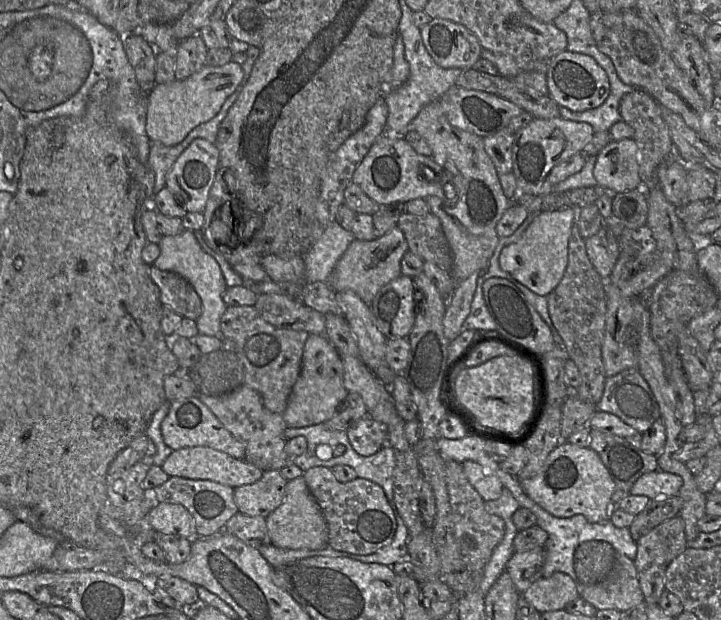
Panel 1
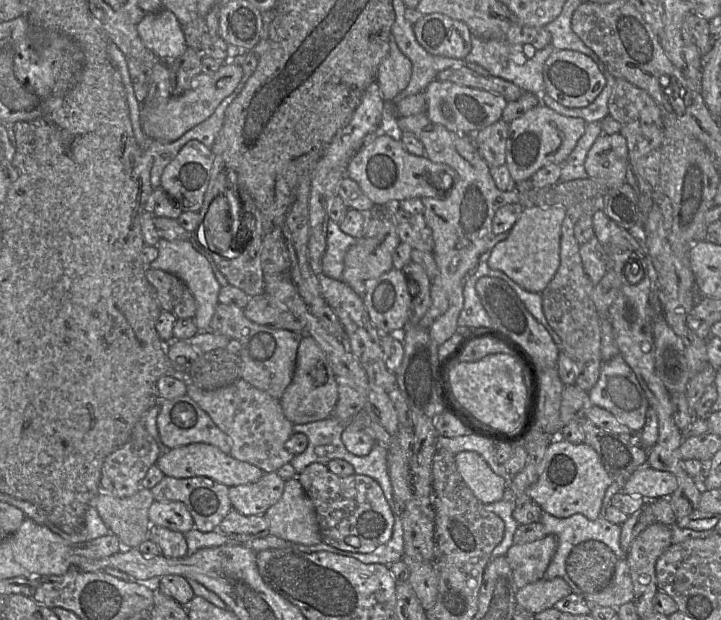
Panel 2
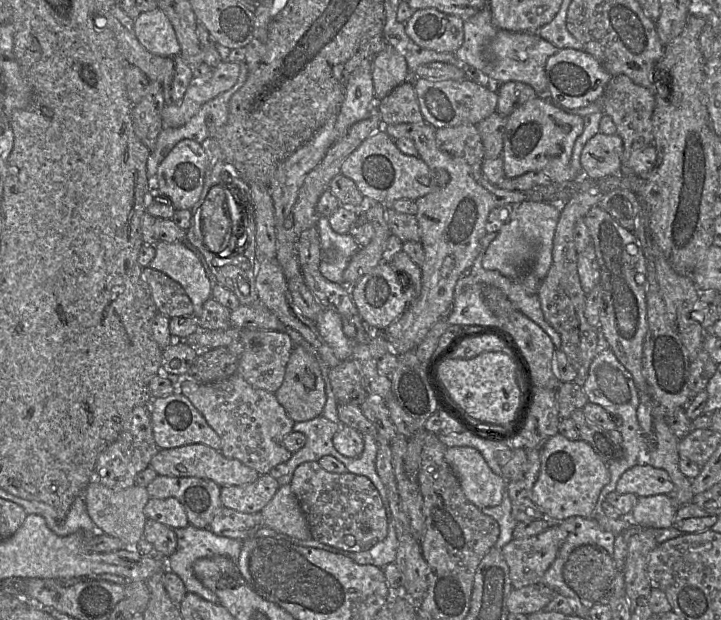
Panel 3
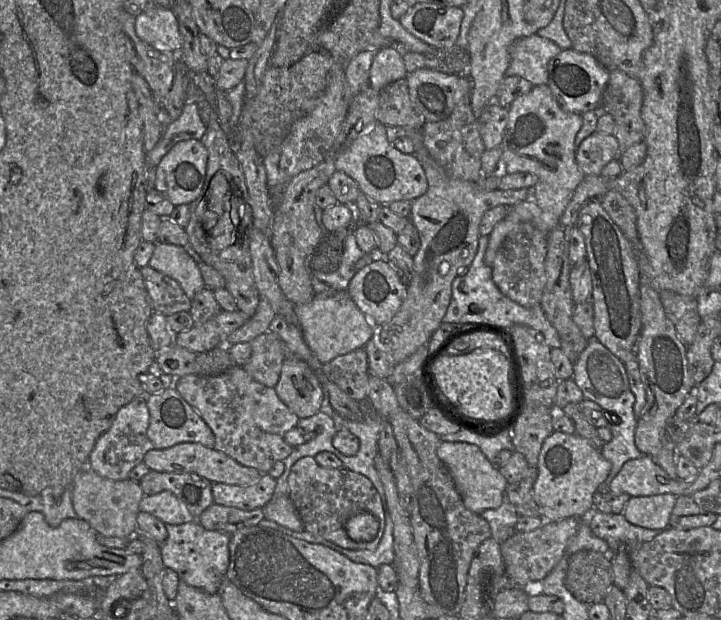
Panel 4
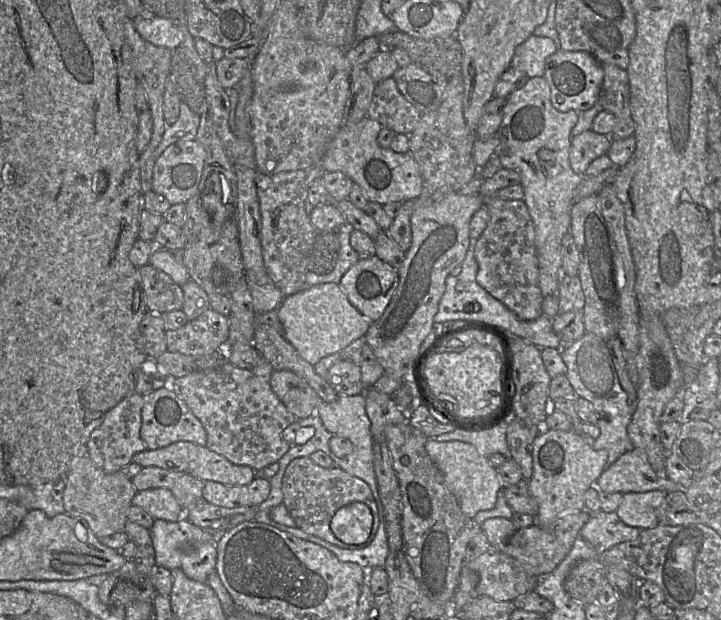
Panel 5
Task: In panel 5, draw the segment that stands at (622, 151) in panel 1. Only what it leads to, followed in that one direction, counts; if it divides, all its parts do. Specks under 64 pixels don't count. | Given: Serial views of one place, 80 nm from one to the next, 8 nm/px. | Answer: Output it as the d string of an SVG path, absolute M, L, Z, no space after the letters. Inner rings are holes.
M592 130L573 136L569 155L572 169L576 173L584 175L592 161L607 154L611 143L611 136Z

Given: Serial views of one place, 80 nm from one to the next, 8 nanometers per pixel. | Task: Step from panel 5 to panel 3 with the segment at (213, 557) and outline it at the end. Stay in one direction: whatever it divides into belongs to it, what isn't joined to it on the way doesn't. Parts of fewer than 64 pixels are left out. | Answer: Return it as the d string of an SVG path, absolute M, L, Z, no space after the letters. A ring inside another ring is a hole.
M189 524L185 528L173 529L177 537L177 547L175 552L166 559L167 569L177 574L183 581L188 592L195 593L205 600L212 603L220 603L217 595L210 589L205 587L193 572L193 564L199 558L207 558L213 556L226 556L237 561L242 541L225 536L219 536L210 531L209 528L196 528Z

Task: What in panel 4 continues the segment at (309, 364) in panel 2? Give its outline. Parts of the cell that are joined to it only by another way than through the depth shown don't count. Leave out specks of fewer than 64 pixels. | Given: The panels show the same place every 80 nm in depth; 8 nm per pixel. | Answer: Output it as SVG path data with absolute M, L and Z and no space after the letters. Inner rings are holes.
M294 357L284 361L274 390L299 419L318 413L324 399L324 389L316 373L305 361Z

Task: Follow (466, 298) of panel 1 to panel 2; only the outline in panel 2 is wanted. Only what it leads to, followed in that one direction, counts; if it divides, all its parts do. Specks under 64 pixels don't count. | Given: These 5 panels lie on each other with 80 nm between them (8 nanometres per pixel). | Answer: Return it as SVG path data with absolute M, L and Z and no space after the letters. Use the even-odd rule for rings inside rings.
M461 283L450 297L447 311L429 329L429 335L438 346L450 339L458 328L458 318L464 306L464 283Z

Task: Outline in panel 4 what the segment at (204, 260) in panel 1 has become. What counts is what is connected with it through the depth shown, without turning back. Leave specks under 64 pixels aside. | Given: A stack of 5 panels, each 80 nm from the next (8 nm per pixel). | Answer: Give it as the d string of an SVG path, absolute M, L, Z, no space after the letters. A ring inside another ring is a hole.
M157 242L149 265L176 280L190 300L206 287L197 262L185 247Z

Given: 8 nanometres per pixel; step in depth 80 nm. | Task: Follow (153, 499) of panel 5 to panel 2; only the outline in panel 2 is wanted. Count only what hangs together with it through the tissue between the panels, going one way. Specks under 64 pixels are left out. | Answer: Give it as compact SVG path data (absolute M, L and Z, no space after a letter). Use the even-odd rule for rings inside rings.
M154 500L149 507L148 518L153 525L183 534L194 528L189 511L180 501Z

